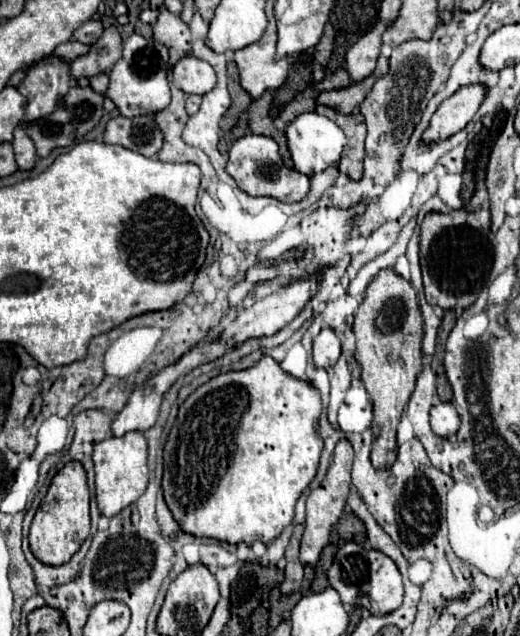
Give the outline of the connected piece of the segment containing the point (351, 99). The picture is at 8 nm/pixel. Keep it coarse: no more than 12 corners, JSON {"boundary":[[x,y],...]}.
{"boundary":[[381,55],[367,79],[319,93],[317,103],[343,115],[359,107],[373,83],[387,73]]}

